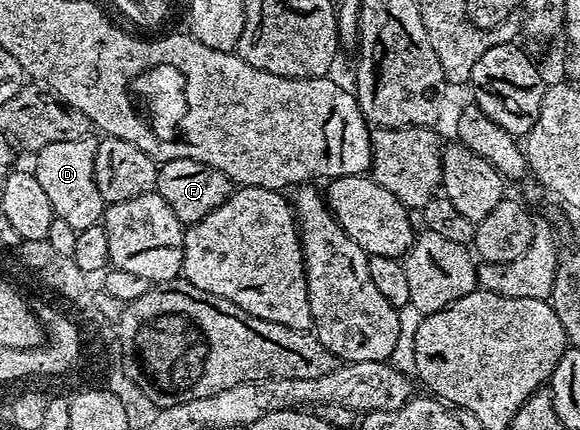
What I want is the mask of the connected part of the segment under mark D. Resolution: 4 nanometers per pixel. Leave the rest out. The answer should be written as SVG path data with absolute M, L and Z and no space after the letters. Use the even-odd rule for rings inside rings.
M89 134L74 138L74 142L50 142L50 146L35 153L34 171L38 182L50 198L50 206L57 220L74 226L76 232L86 230L104 219L106 207L102 194L98 194L98 182L94 182L94 154L98 143L97 137Z

